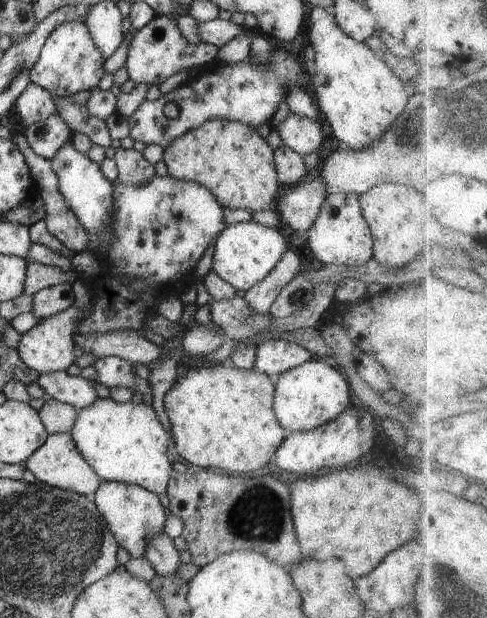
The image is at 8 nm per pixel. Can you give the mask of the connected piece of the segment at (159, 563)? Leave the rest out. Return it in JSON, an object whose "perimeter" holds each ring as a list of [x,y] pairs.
{"perimeter":[[[159,532],[149,540],[143,556],[151,562],[157,575],[167,578],[167,576],[176,576],[177,570],[181,568],[179,553],[173,539],[167,533]]]}

